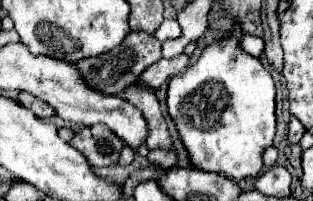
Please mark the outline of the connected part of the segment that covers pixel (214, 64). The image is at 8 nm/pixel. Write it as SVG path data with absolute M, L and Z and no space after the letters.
M236 22L232 36L212 42L202 56L168 86L168 112L174 118L190 162L208 172L222 172L242 180L258 176L262 152L276 134L276 84L260 58L240 48L242 26Z

